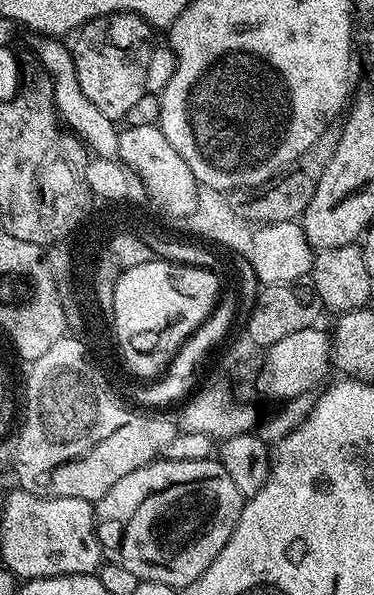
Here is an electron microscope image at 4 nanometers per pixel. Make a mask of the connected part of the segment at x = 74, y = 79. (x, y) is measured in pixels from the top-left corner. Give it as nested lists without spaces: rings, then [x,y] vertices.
[[[40,37],[35,41],[37,42],[36,55],[40,58],[41,65],[48,70],[49,77],[56,82],[53,87],[50,87],[50,94],[59,118],[63,120],[75,138],[83,142],[85,148],[93,156],[115,160],[118,153],[120,131],[114,120],[106,117],[106,113],[102,113],[102,109],[98,109],[98,105],[94,105],[94,101],[90,101],[90,97],[86,97],[86,93],[82,93],[82,85],[78,85],[78,73],[74,69],[71,46],[56,37]]]

